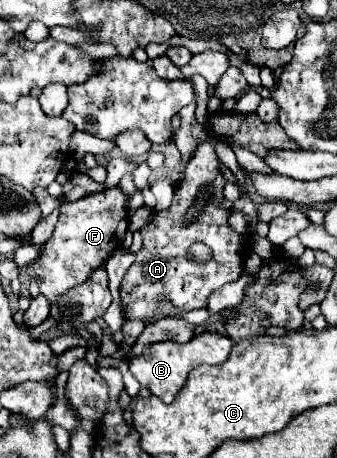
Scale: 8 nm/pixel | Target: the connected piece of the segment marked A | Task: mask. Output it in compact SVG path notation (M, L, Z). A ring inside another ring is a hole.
M209 140L199 142L193 158L187 164L187 178L175 190L173 206L167 212L157 212L153 222L147 224L143 234L143 248L135 254L135 262L127 270L121 284L121 310L129 320L149 320L157 322L161 316L157 308L163 300L173 302L181 312L189 312L195 308L203 308L211 292L221 288L227 282L235 282L243 270L243 254L249 244L247 236L241 236L229 228L229 210L221 208L223 202L223 186L225 178L217 170L219 158ZM203 186L211 186L211 200L203 206L195 220L187 222L187 210L197 202ZM195 242L205 242L213 250L213 258L205 264L191 262L187 258L187 250Z

